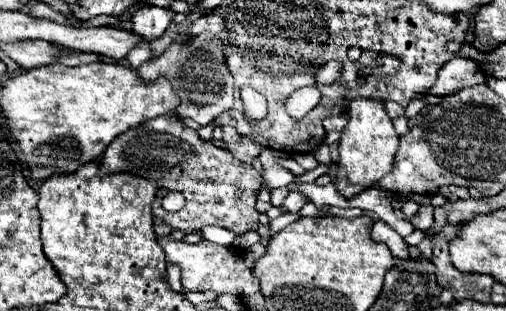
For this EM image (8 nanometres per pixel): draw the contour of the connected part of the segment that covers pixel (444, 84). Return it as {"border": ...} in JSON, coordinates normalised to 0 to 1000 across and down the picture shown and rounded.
{"border":[[[897,183],[870,222],[862,267],[842,299],[842,331],[858,338],[870,318],[877,318],[881,305],[897,305],[921,280],[945,273],[957,260],[960,260],[960,241],[949,228],[941,196],[917,190],[917,183]]]}

